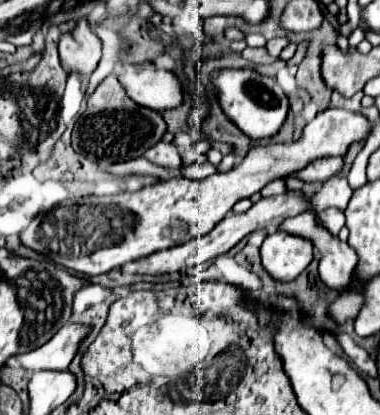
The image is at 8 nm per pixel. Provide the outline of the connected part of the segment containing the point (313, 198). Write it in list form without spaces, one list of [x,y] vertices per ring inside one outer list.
[[[334,177],[330,181],[326,181],[314,193],[312,192],[311,184],[306,183],[303,191],[305,194],[308,193],[308,195],[304,195],[304,199],[316,211],[324,211],[328,207],[340,207],[340,209],[344,209],[348,205],[348,201],[350,201],[350,195],[352,195],[352,189],[350,189],[348,181],[342,179],[342,177]]]

